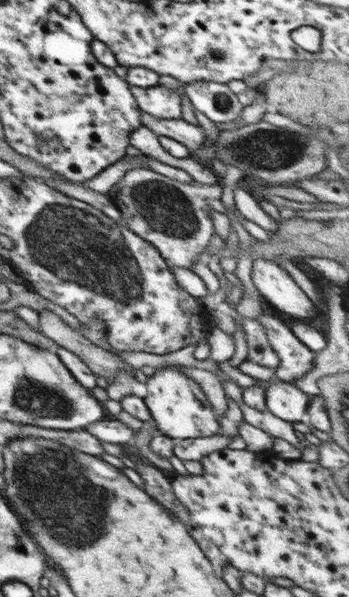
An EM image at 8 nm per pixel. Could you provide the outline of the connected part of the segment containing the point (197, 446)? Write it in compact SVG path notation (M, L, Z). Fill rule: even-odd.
M223 434L200 438L179 439L173 448L173 454L180 460L202 460L206 455L222 450L230 444L234 436Z

